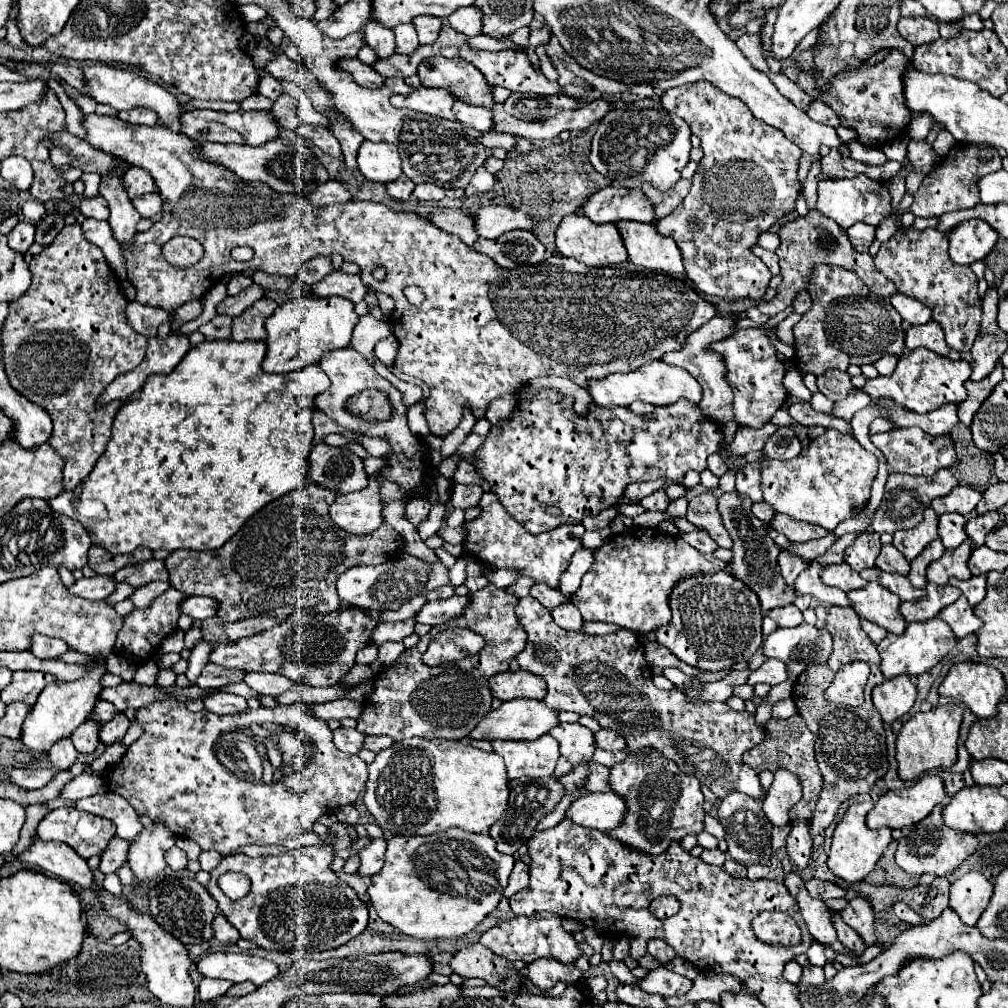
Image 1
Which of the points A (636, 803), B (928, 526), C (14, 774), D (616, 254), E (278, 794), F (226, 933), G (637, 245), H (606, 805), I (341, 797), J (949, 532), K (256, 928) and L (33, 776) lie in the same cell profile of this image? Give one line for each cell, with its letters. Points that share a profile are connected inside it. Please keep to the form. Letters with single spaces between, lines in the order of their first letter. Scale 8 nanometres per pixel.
A
B
C L
D
E I
F
G
H
J
K

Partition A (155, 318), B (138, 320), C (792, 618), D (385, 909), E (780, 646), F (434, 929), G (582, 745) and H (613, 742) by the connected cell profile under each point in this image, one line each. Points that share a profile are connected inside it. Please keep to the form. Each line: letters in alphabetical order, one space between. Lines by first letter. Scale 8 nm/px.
A B
C
D F
E
G
H

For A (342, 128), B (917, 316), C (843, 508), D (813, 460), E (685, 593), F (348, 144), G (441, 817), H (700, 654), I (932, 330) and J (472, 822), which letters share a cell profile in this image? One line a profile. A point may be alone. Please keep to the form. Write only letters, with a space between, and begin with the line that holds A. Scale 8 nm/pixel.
A F
B
C D
E H
G J
I

